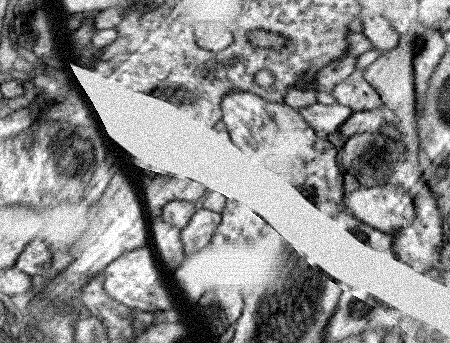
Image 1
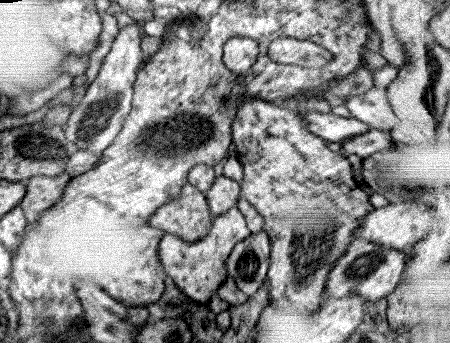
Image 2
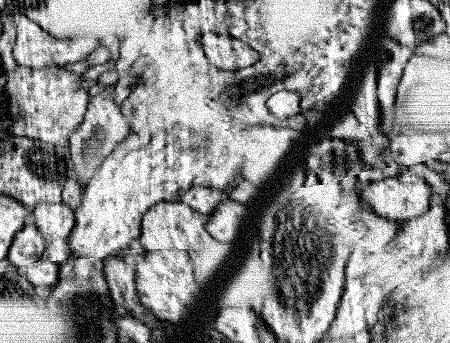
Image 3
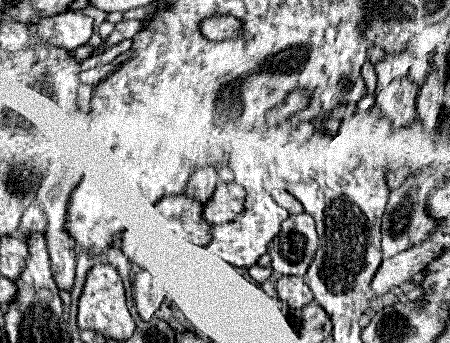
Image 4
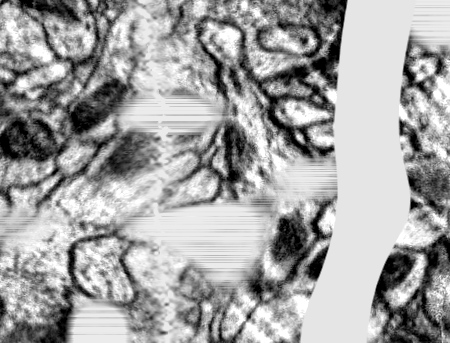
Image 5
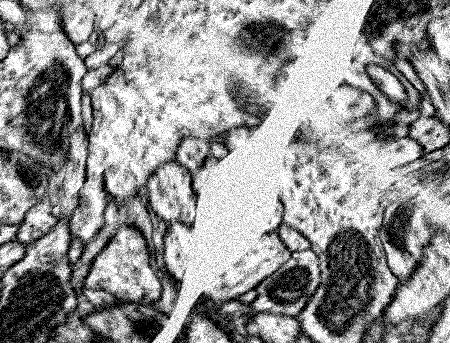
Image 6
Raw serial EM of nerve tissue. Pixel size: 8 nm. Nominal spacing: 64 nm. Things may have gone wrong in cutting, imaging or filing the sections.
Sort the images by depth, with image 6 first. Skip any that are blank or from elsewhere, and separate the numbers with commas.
6, 4, 3, 1, 2, 5

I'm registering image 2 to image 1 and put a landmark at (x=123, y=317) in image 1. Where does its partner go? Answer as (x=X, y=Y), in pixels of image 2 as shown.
(x=111, y=309)

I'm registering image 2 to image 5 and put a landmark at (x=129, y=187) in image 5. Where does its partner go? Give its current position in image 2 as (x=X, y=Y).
(x=150, y=180)

